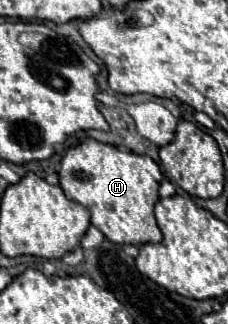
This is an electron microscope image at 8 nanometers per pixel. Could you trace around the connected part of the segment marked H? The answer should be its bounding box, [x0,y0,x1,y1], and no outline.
[58,138,162,246]

